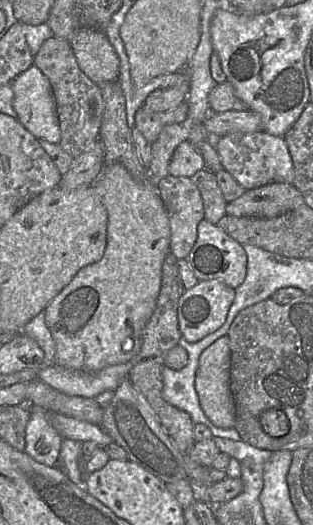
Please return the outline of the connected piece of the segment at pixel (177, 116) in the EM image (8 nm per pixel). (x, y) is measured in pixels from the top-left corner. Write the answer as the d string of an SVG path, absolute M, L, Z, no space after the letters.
M188 102L181 103L178 107L170 111L156 112L144 106L138 109L135 115L135 126L146 138L153 143L157 140L161 130L169 124L182 124L189 114Z

